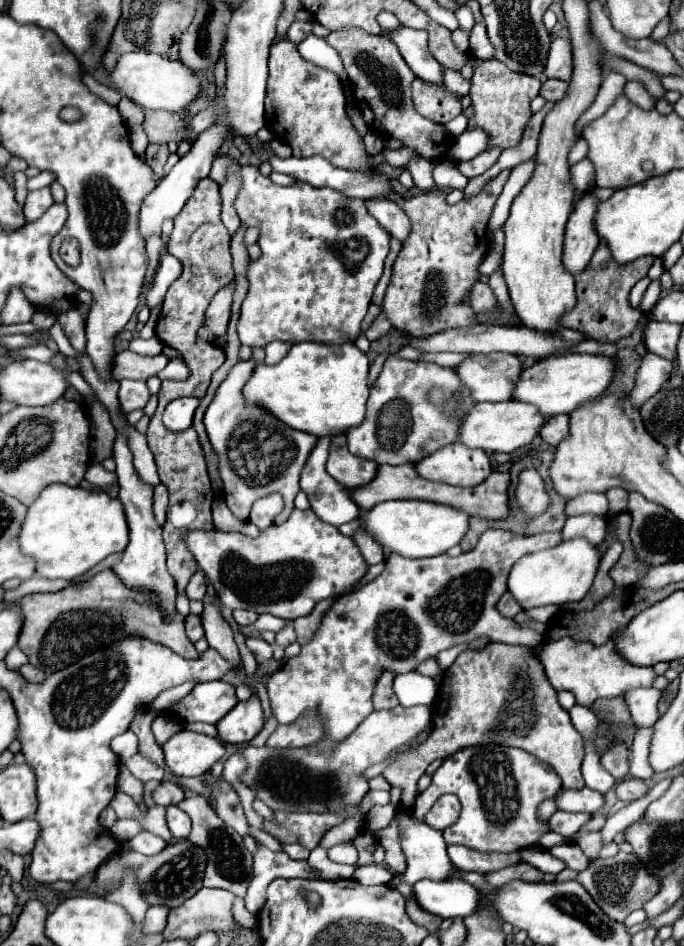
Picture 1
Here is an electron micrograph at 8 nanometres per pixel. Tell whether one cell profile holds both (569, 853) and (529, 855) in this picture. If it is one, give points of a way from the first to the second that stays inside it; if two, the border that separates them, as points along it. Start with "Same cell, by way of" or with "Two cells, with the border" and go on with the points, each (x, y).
Two cells, with the border (548, 849), (550, 856), (559, 858), (559, 860), (565, 862), (567, 868)

